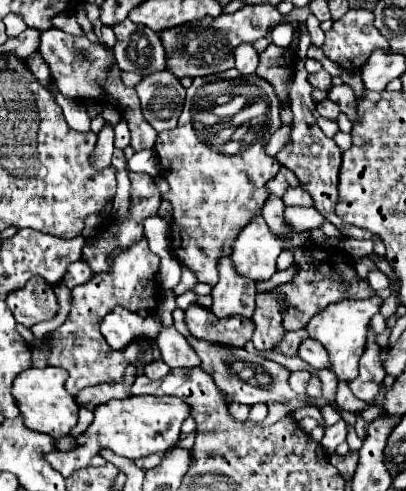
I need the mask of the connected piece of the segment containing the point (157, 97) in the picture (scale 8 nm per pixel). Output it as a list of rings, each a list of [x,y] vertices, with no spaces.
[[[170,71],[152,73],[136,85],[146,121],[160,133],[174,129],[184,105],[186,89]]]

